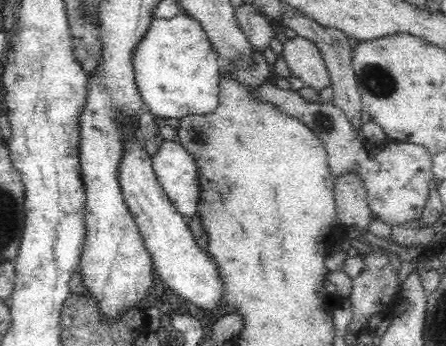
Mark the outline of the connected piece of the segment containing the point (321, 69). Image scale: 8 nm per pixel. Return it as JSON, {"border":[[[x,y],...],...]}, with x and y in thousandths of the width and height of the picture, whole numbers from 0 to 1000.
{"border":[[[666,104],[639,121],[630,162],[637,165],[652,220],[675,231],[684,251],[713,266],[744,251],[726,168],[702,121]]]}

